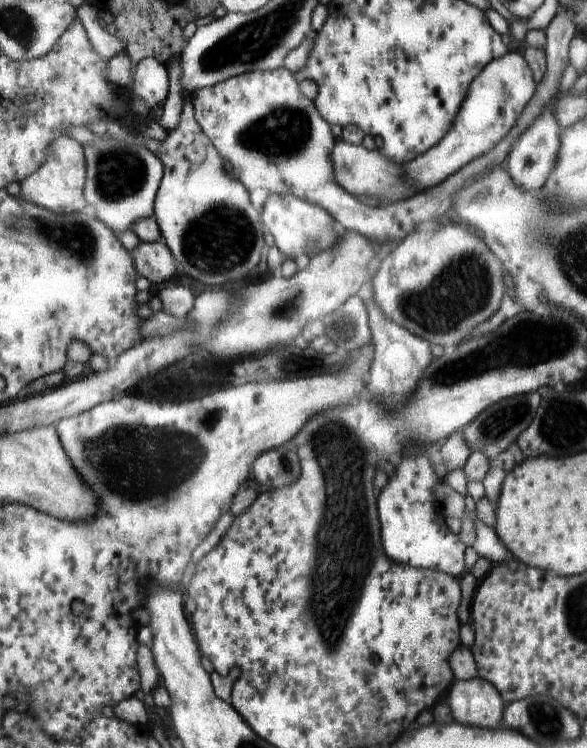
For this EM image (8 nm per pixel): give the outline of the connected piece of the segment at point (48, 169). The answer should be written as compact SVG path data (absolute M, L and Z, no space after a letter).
M68 134L58 136L53 144L50 144L45 163L33 176L20 180L20 194L26 200L33 201L36 205L48 208L50 212L57 214L70 214L87 210L88 205L84 200L84 182L88 179L88 163L82 146Z

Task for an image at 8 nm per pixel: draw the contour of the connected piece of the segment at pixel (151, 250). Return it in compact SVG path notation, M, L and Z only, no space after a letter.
M141 241L130 254L138 277L146 278L151 284L162 284L174 276L174 258L163 241L154 243Z

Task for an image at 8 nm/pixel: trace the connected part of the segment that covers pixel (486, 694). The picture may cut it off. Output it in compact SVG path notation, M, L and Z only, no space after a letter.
M454 680L447 695L454 720L460 724L472 724L478 730L511 730L502 721L506 705L486 680Z

